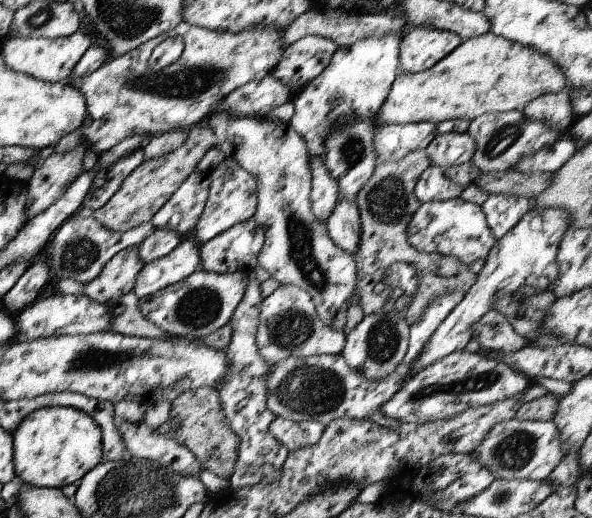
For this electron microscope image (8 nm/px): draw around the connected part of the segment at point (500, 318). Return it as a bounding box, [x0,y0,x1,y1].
[472,308,529,354]

